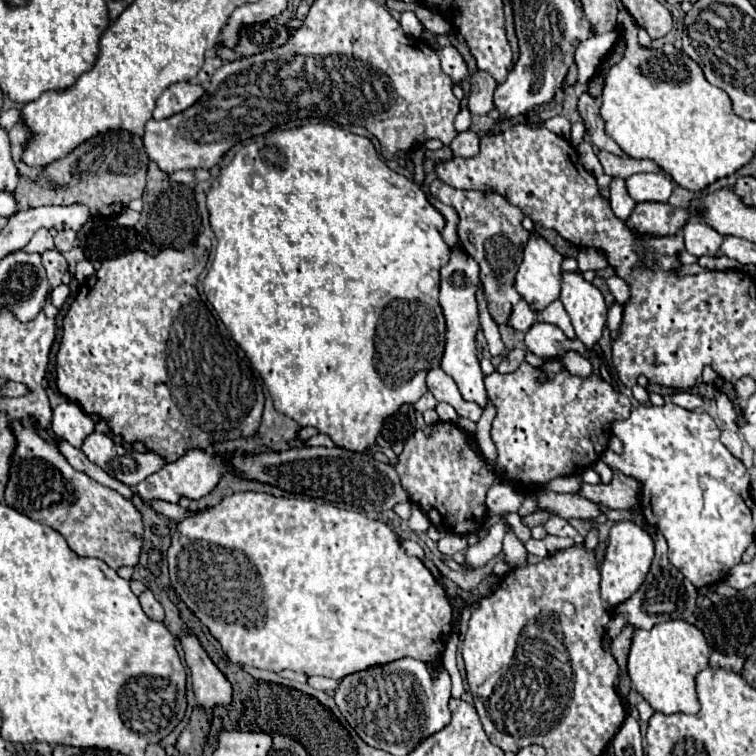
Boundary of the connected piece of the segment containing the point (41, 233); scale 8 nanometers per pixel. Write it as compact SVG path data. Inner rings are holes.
M40 228L32 240L28 242L26 246L26 252L44 252L44 250L50 250L54 248L54 238L50 236L50 232L46 228Z

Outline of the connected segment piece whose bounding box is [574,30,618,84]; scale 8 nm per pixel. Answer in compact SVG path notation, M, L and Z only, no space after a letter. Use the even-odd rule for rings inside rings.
M612 30L612 32L592 36L588 40L578 42L578 46L574 50L574 60L578 64L578 82L576 84L586 84L594 76L596 68L600 66L602 58L608 54L608 50L616 42L616 38L618 38L618 32Z

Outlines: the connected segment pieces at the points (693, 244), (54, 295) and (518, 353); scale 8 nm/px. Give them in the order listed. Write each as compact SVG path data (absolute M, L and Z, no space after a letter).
M688 220L682 228L684 248L694 256L716 256L722 244L722 238L714 228L710 228L702 220Z
M58 286L58 288L52 288L52 292L50 292L50 302L56 306L56 308L60 308L64 302L66 302L66 298L68 298L68 286Z
M510 350L504 358L502 358L502 362L498 364L498 372L500 374L508 374L508 372L514 372L516 368L518 368L518 364L522 364L524 362L524 350Z

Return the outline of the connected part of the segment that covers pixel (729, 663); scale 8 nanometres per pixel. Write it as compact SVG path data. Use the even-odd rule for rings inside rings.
M714 650L712 656L710 656L710 668L718 668L718 666L720 666L720 668L730 670L730 672L736 672L736 674L742 672L744 662L746 662L744 656L738 656L738 654L726 656L726 654L718 654L716 650Z

